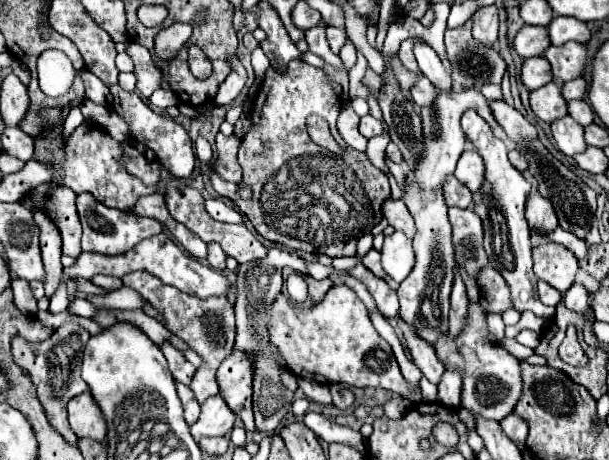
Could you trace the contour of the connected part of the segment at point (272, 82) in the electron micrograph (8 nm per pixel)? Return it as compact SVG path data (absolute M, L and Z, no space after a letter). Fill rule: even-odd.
M299 59L289 63L287 73L275 71L271 67L267 71L267 77L265 77L259 93L257 93L257 109L251 109L251 113L249 113L255 127L245 135L245 139L241 141L241 147L239 147L239 165L243 169L243 183L245 183L245 187L249 187L253 191L251 199L249 201L241 199L239 185L223 181L221 177L217 177L217 173L211 175L211 183L219 195L229 197L247 215L247 219L253 223L257 233L263 235L265 239L279 243L291 251L323 253L329 257L353 257L353 255L357 255L355 247L357 247L359 237L367 231L367 225L369 225L369 233L375 225L373 203L379 203L379 221L383 217L381 205L389 197L389 181L387 181L387 175L383 175L369 163L365 153L357 153L357 151L349 149L341 137L337 141L345 149L343 155L333 155L327 149L315 145L309 139L307 125L305 125L305 119L311 113L317 113L323 119L327 119L327 123L331 123L333 135L335 137L339 135L335 123L341 113L341 99L333 91L325 71L311 67L307 63L301 63Z

